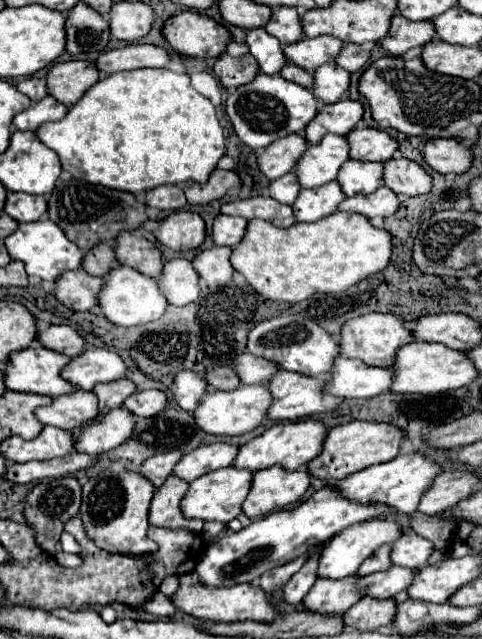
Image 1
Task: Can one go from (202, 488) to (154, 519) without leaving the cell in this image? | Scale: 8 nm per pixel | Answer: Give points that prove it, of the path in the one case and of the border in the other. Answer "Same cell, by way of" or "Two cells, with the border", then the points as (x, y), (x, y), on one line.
Two cells, with the border (189, 484), (189, 489), (187, 489), (185, 496), (180, 502), (181, 513), (185, 519), (201, 520), (204, 522)

